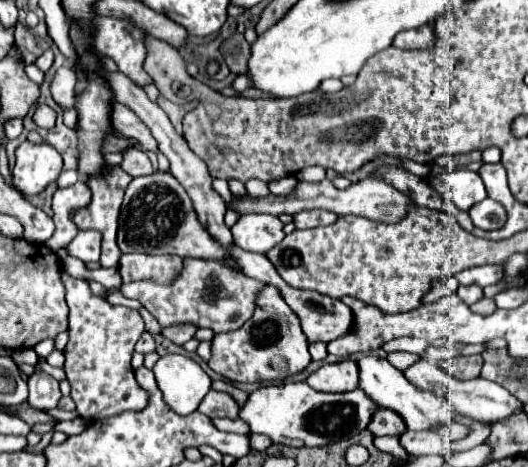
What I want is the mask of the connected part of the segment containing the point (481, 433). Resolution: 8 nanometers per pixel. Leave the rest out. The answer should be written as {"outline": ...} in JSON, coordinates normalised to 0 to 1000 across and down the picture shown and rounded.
{"outline":[[[871,895],[871,908],[883,908],[883,912],[890,912],[894,916],[894,925],[890,925],[890,934],[886,938],[879,938],[879,942],[867,942],[867,946],[856,946],[852,955],[856,959],[864,959],[864,964],[879,964],[879,959],[898,959],[898,955],[909,955],[909,951],[917,951],[917,942],[924,938],[924,929],[928,929],[928,912],[920,912],[920,908],[905,908],[905,904],[894,904],[894,895]]]}

